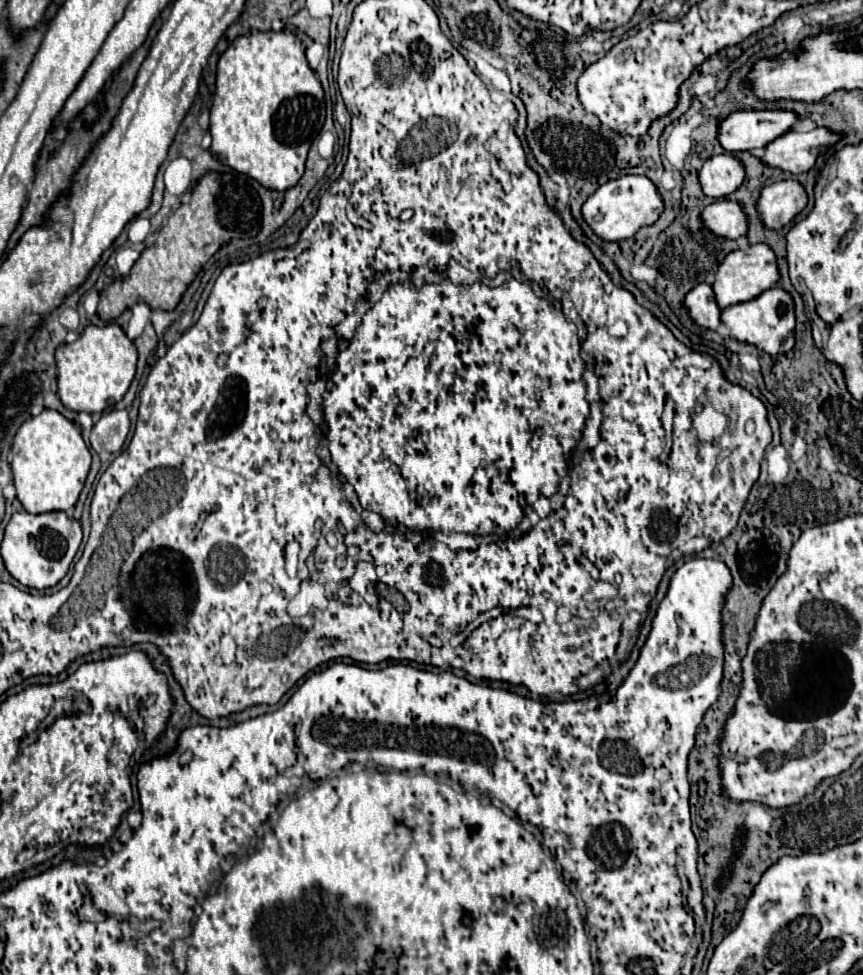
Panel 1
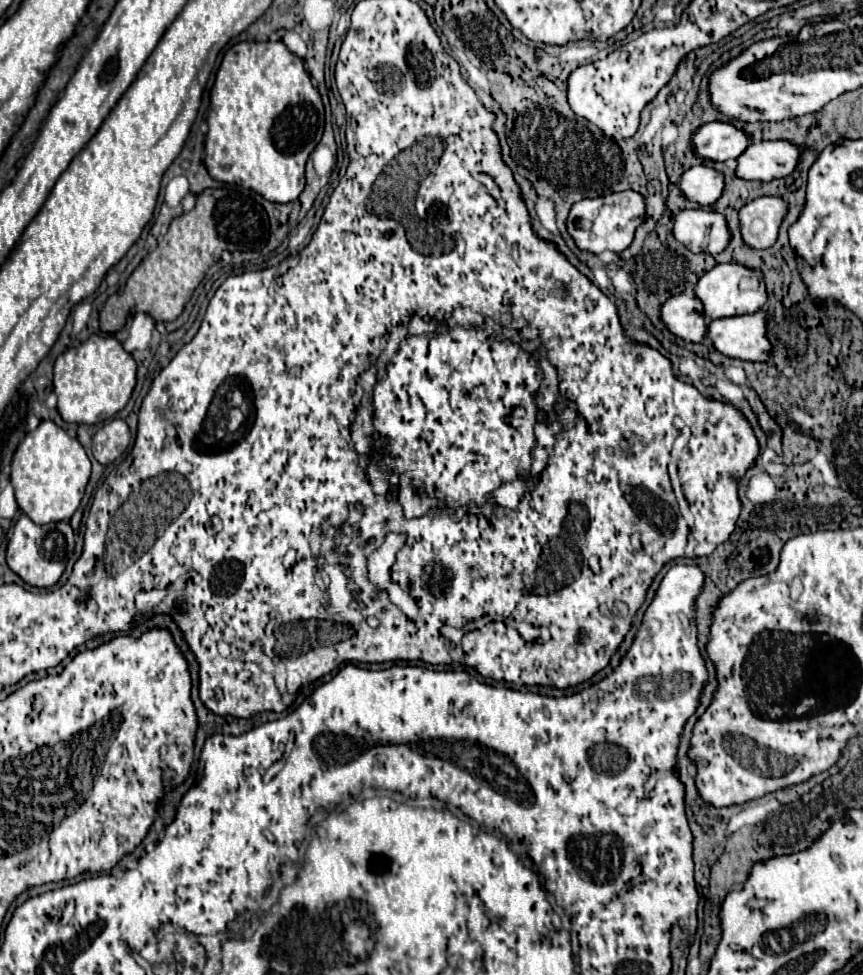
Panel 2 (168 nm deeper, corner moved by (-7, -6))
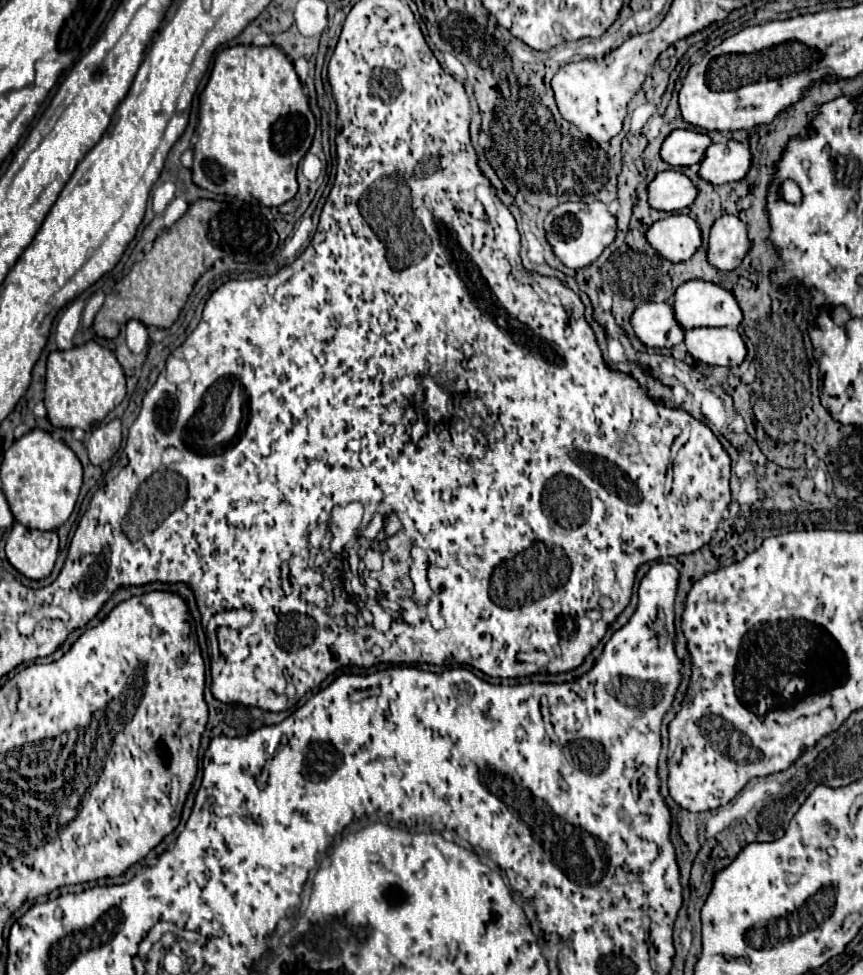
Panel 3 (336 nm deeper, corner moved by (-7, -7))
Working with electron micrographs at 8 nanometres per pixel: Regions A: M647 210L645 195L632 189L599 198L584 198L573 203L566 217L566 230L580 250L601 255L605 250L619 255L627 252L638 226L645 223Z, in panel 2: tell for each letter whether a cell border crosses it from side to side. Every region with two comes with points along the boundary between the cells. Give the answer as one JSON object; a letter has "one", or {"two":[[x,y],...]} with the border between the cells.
{"A":"one"}

